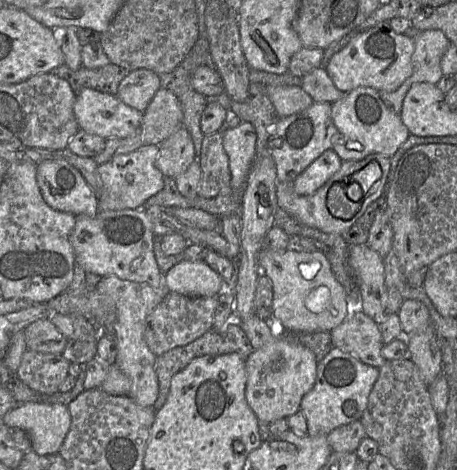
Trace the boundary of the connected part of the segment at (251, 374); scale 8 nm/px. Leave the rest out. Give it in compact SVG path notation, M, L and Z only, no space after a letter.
M288 334L274 337L269 344L253 350L245 361L245 395L257 419L270 424L298 412L302 398L315 384L317 366L314 353L306 346L288 338Z

